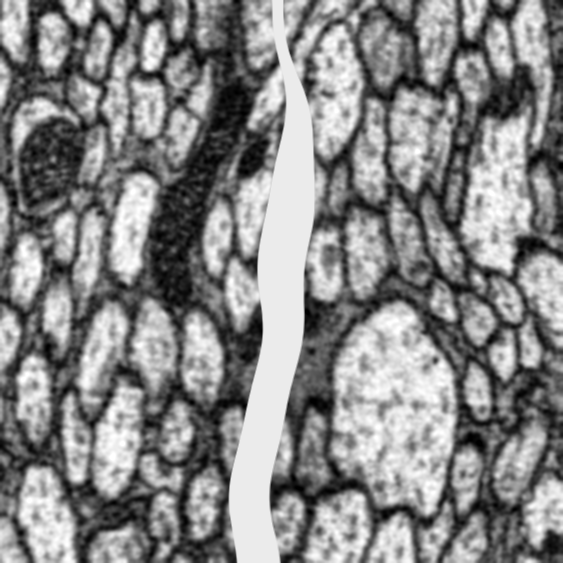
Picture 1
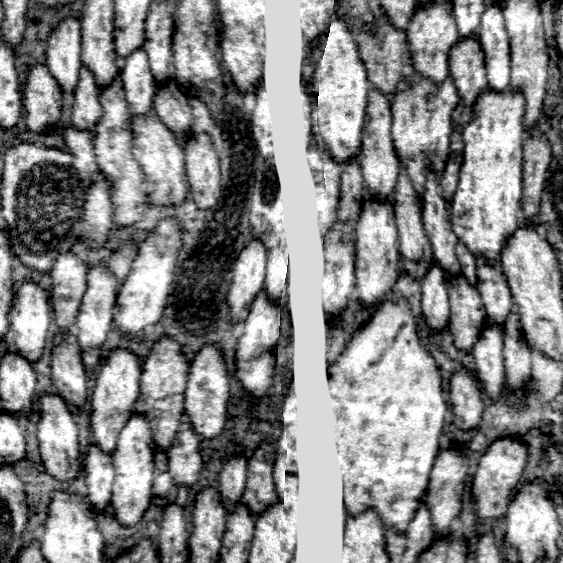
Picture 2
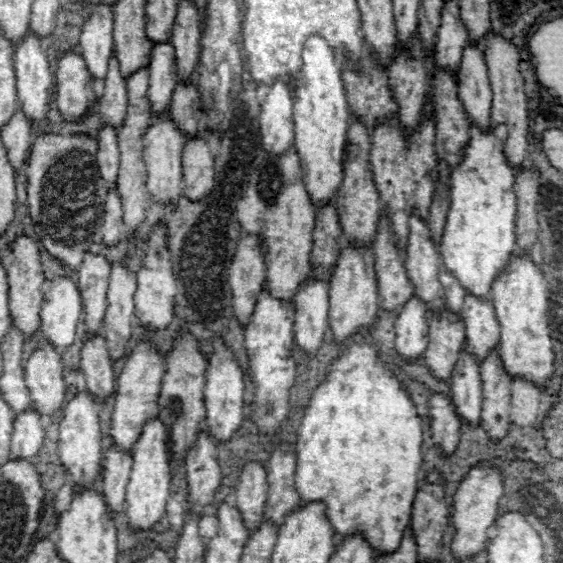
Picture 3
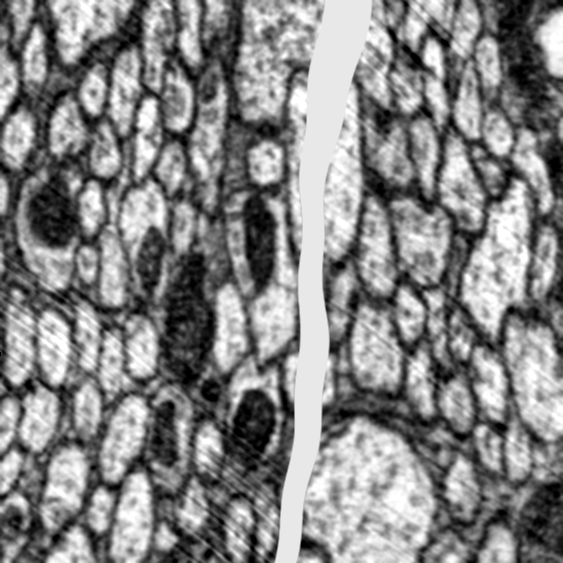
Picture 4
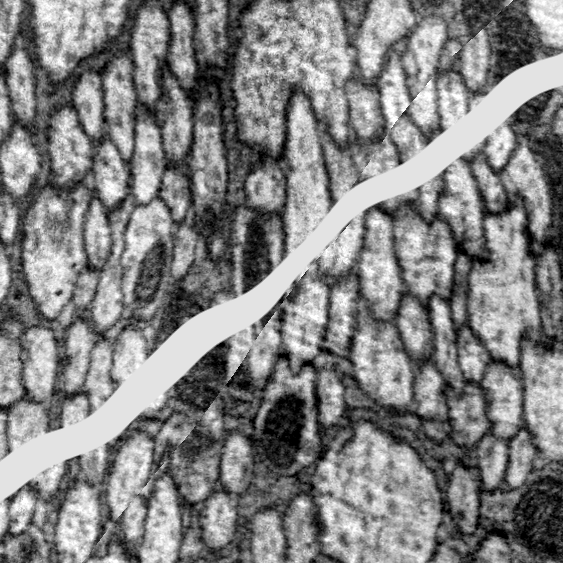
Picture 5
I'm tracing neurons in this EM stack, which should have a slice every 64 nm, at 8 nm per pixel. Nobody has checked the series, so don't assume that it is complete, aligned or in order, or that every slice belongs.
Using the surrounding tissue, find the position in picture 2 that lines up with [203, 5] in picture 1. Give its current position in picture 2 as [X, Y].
[181, 12]

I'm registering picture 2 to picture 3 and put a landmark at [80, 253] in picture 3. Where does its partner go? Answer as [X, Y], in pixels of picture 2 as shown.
[52, 270]

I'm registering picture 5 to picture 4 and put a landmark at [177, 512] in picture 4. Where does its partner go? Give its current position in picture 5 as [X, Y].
[202, 510]

